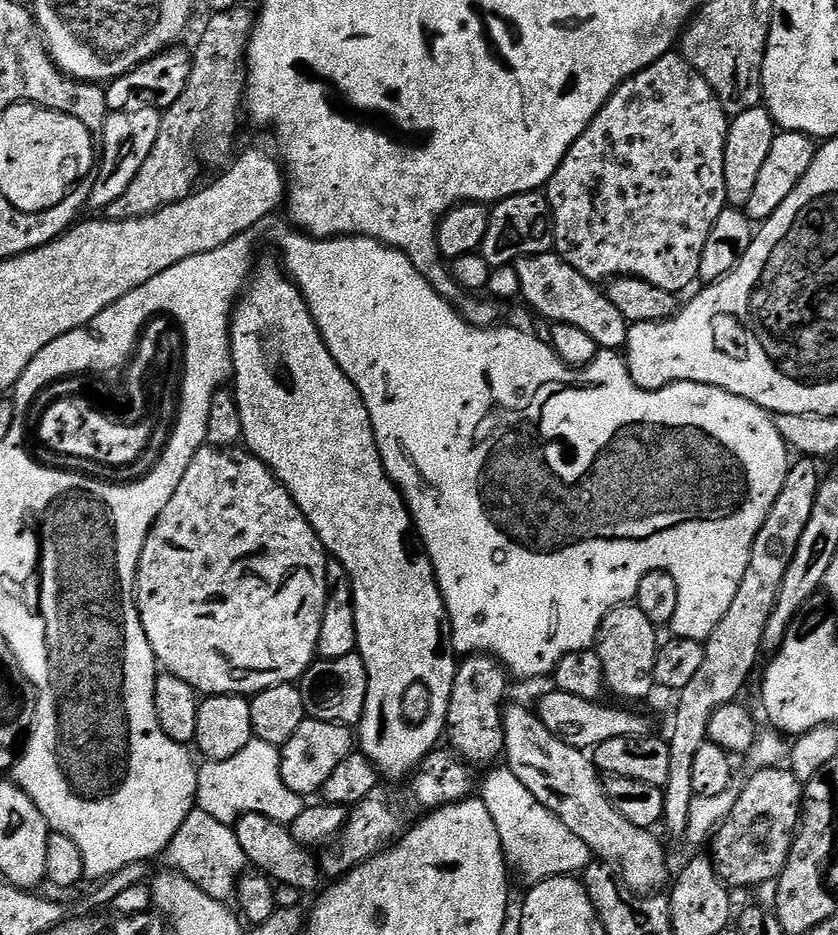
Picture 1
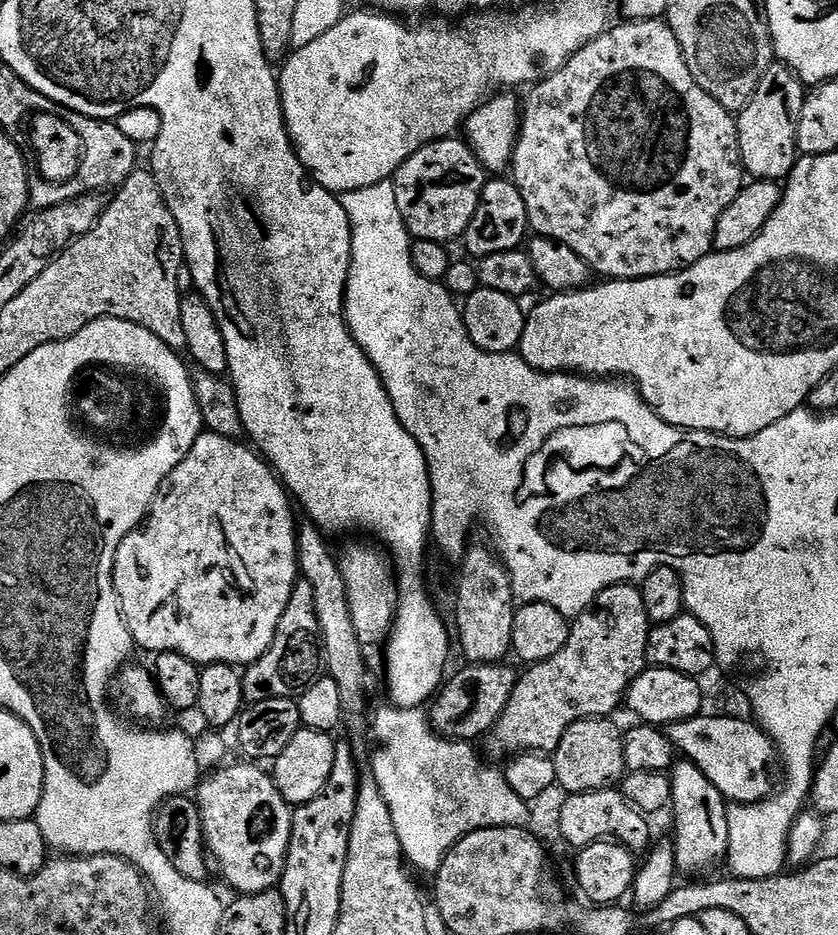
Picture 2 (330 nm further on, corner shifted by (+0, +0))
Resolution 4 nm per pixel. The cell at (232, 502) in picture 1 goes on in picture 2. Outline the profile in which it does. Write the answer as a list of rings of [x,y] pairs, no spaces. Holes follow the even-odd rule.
[[[207,430],[201,432],[194,446],[190,446],[190,454],[186,454],[186,458],[182,458],[182,462],[178,462],[174,471],[165,478],[163,486],[152,500],[148,515],[144,517],[143,525],[134,529],[122,542],[122,546],[118,546],[118,554],[112,571],[114,586],[120,599],[124,621],[132,635],[133,645],[137,649],[145,648],[146,651],[152,652],[151,654],[177,652],[198,666],[209,664],[247,666],[258,662],[258,658],[262,658],[262,654],[266,654],[274,642],[278,622],[290,602],[290,594],[298,579],[296,563],[298,520],[292,517],[293,501],[276,473],[247,443],[244,445],[239,444],[240,442],[239,439],[231,436],[214,434]]]

